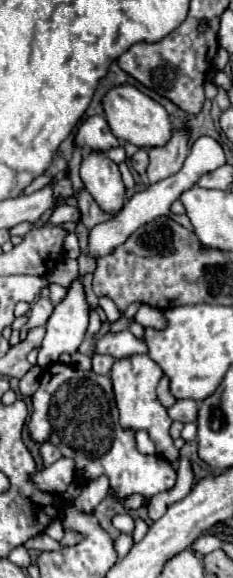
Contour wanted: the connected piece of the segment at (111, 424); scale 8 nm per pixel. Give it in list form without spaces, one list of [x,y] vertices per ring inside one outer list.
[[[54,363],[40,379],[40,387],[32,395],[32,415],[28,423],[30,439],[36,443],[50,441],[64,457],[74,459],[74,471],[84,481],[108,475],[110,489],[116,497],[140,493],[144,505],[156,495],[170,491],[176,483],[176,471],[164,457],[148,457],[136,451],[132,431],[124,431],[118,423],[112,385],[106,375],[80,371],[72,365]]]

